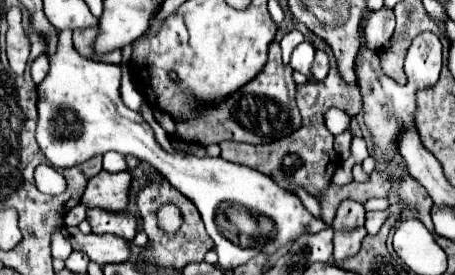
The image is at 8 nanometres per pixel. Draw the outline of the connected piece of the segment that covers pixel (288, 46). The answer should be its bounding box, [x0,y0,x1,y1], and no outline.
[281,31,305,65]

